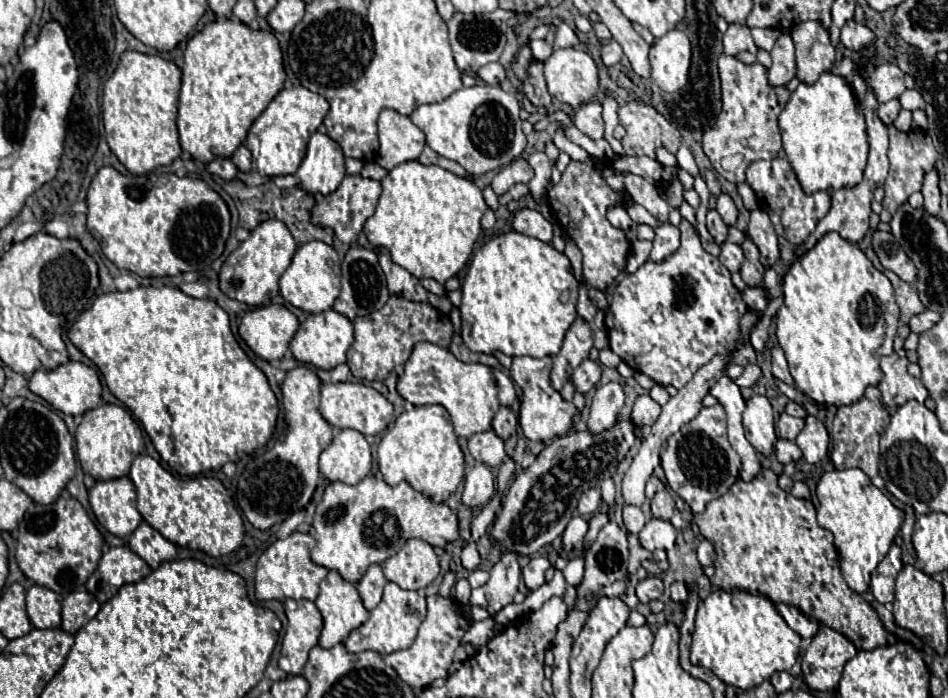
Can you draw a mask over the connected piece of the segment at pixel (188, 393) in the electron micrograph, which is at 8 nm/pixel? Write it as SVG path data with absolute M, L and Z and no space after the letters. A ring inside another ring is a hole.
M139 284L137 289L125 291L125 293L121 293L116 289L113 293L103 293L103 295L98 296L93 301L93 305L87 311L83 311L79 315L79 319L71 325L67 337L87 359L91 359L97 365L97 369L101 371L109 391L139 419L139 423L145 427L153 447L157 449L161 459L173 471L177 471L181 477L193 477L193 475L199 475L203 471L221 469L227 461L239 461L241 455L252 454L255 449L267 445L269 437L273 435L275 423L277 423L277 413L279 413L277 399L275 399L273 391L269 389L267 377L249 361L245 351L239 347L237 339L231 333L227 313L215 301L211 301L211 299L193 299L193 297L185 295L181 289L177 289L175 286L162 285L156 287L151 284L149 286Z

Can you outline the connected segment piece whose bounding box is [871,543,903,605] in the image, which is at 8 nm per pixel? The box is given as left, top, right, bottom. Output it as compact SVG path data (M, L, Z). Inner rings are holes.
M893 543L885 559L879 563L879 567L871 575L871 593L879 603L889 605L893 601L893 587L901 569L903 569L901 549Z

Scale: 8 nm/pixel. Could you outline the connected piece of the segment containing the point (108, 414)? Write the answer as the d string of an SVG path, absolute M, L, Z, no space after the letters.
M101 405L83 415L83 421L75 431L76 455L79 457L83 473L91 475L95 481L119 479L129 473L129 467L137 455L145 451L143 435L131 413L119 405Z

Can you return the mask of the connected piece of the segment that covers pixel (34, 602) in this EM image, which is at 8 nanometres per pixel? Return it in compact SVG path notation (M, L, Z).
M33 585L27 591L27 615L35 629L57 629L61 625L61 595Z

